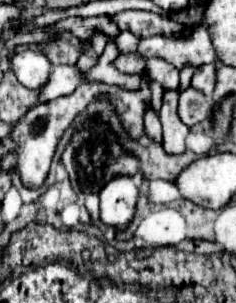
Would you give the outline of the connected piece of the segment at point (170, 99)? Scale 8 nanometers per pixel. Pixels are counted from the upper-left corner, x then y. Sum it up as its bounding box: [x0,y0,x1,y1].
[159,89,189,153]

